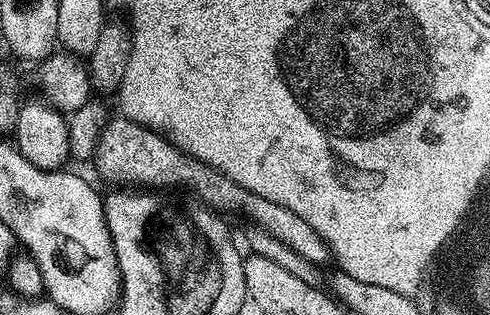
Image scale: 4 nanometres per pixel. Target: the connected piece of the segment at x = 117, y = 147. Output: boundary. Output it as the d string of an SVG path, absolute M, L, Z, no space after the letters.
M122 116L108 119L95 145L93 163L102 180L115 188L137 190L167 190L191 184L192 190L203 200L202 203L221 216L235 214L249 219L256 227L263 228L272 237L281 239L281 205L270 202L259 194L239 186L215 167L199 162L177 147L158 132L142 127Z

